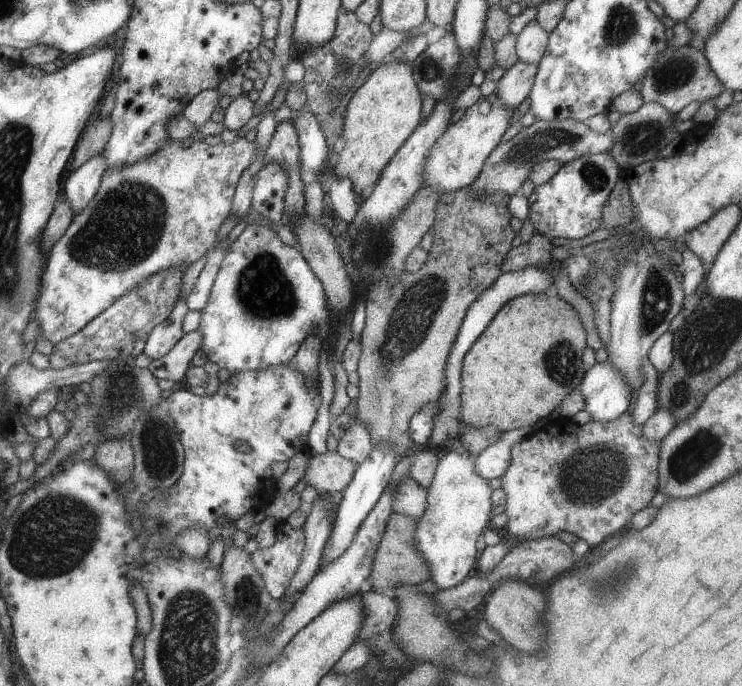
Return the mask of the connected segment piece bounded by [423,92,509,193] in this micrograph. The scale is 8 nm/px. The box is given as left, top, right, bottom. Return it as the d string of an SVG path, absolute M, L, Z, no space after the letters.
M493 92L486 97L480 96L475 104L465 109L463 116L449 126L447 130L439 138L437 142L428 150L428 158L424 166L424 186L433 186L433 192L449 192L463 189L472 184L479 176L483 160L487 160L491 150L497 146L503 130L507 128L507 120L509 120L509 112L507 107L501 103Z

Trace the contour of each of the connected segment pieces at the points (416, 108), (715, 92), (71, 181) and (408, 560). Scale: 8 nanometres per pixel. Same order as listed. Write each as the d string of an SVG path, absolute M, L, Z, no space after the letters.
M386 59L367 76L367 80L355 90L346 104L346 110L338 122L344 146L333 157L332 163L334 175L337 178L349 178L355 194L379 180L379 172L384 170L389 158L416 130L415 126L421 120L421 96L417 87L409 62Z
M686 44L680 48L669 48L657 57L651 69L645 71L645 78L639 88L643 102L657 102L669 112L678 112L690 102L709 101L725 91L723 82L715 76L702 48Z
M97 152L77 170L66 175L63 189L66 200L71 202L71 208L75 210L75 215L83 212L91 204L91 200L101 188L102 178L108 168L103 152Z
M393 513L391 518L387 518L385 522L385 530L383 536L375 548L375 556L373 556L373 564L371 564L371 572L365 580L365 589L378 592L389 593L397 586L419 585L429 578L429 566L421 554L417 554L417 550L413 548L413 542L416 541L416 532L411 526L409 516Z

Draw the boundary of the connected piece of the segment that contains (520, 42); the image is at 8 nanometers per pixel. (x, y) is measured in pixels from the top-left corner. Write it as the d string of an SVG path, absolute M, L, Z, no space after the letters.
M531 18L516 35L514 44L518 60L537 65L548 46L549 32L545 32L535 18Z

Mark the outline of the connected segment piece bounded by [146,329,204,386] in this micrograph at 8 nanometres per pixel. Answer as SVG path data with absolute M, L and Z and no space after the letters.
M197 329L183 334L163 358L151 360L146 369L150 370L154 377L173 380L178 386L181 386L190 360L195 355L195 352L201 348L203 340L202 332Z

